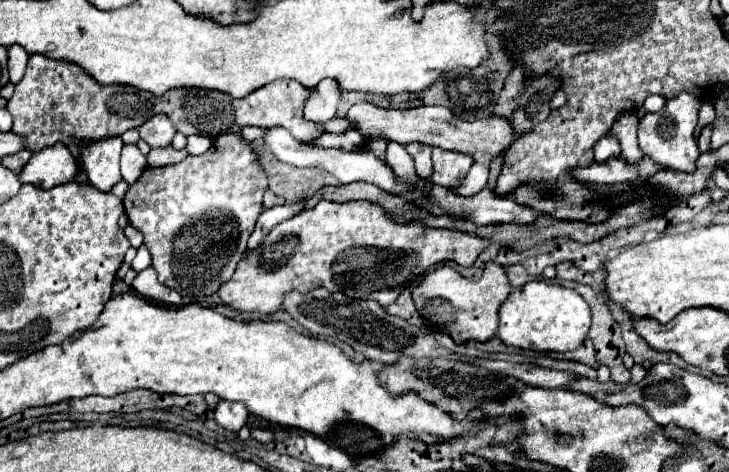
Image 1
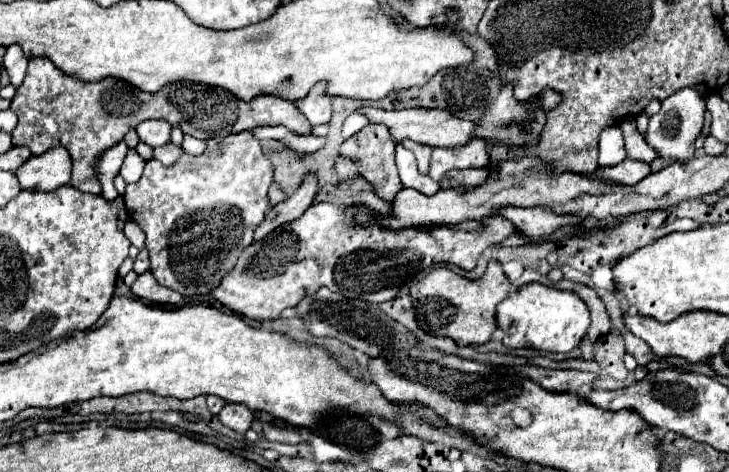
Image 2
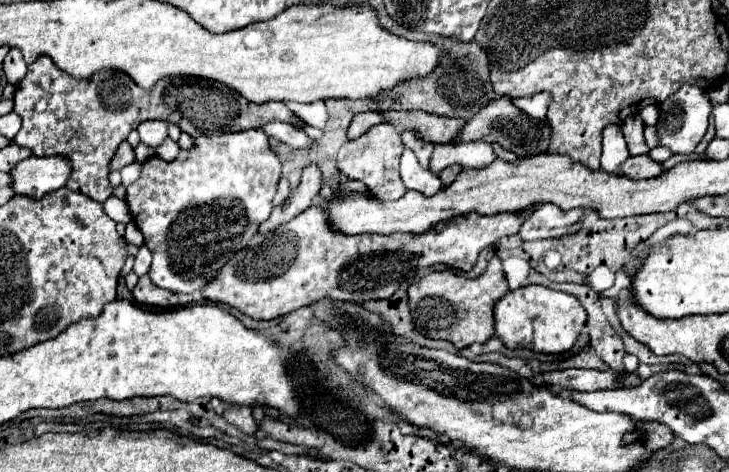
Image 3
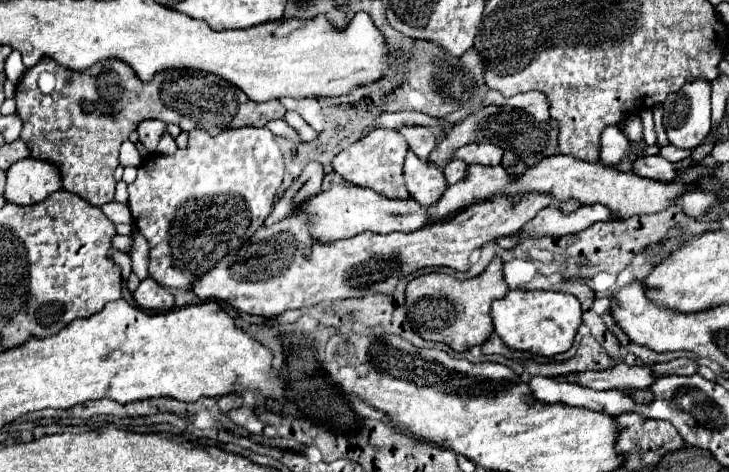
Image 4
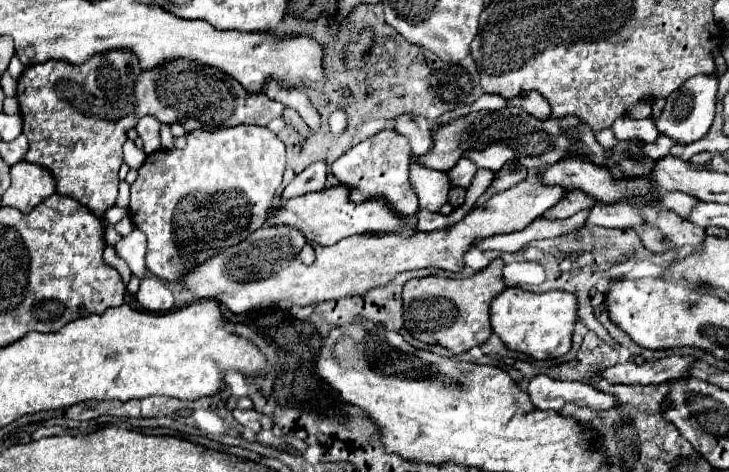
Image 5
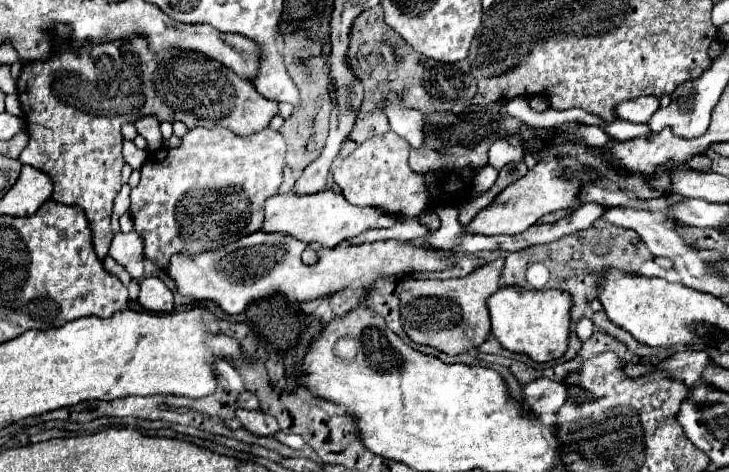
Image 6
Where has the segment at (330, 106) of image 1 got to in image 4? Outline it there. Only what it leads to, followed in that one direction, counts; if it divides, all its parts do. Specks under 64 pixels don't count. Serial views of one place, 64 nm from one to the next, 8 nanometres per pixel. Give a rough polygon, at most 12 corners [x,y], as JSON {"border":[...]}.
{"border":[[284,98],[316,132],[324,128],[324,114],[316,98]]}

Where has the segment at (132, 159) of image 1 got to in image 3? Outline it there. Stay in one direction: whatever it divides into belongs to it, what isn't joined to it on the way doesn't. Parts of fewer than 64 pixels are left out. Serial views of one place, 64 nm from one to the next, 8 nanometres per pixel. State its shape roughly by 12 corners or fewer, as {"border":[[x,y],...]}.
{"border":[[140,162],[124,166],[122,184],[130,184],[140,176]]}

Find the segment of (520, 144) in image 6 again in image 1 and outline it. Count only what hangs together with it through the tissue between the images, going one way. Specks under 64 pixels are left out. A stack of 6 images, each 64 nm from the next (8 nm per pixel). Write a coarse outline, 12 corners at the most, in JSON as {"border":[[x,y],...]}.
{"border":[[434,148],[430,182],[456,188],[474,158]]}

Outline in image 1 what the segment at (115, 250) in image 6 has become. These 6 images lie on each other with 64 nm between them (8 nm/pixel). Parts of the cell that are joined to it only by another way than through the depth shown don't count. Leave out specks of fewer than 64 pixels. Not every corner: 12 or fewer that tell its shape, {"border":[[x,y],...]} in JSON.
{"border":[[146,246],[138,248],[132,268],[142,272],[150,266],[150,252]]}

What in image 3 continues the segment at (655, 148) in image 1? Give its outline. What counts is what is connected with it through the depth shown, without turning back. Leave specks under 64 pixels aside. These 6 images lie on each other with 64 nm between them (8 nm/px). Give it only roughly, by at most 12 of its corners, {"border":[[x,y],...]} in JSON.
{"border":[[684,84],[660,104],[660,144],[692,154],[712,112],[704,88]]}

